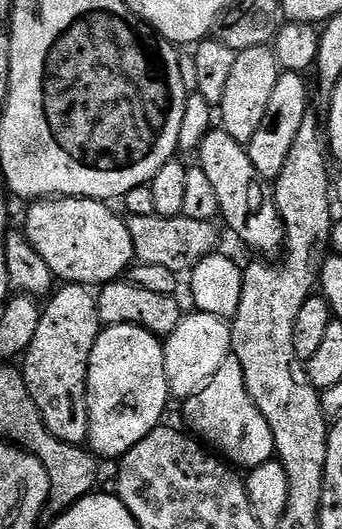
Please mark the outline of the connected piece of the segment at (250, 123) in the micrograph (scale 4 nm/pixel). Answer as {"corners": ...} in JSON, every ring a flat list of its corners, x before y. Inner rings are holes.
{"corners":[[270,47,250,48,244,52,236,52,233,70,229,70,229,78,225,82,225,94,217,106,217,120,222,131,229,134,238,144,246,146,257,134,257,126,261,126,261,118,265,118,265,110,269,106,269,98,273,98,273,86,277,86,277,78,281,69,274,51]]}

